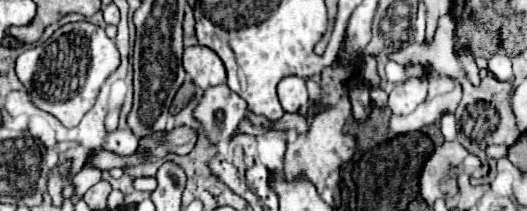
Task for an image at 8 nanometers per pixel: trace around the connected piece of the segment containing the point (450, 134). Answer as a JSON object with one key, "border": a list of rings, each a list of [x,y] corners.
{"border":[[[443,114],[441,118],[441,132],[445,140],[455,140],[455,116],[453,114]]]}

